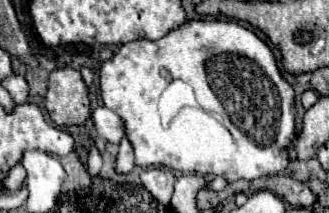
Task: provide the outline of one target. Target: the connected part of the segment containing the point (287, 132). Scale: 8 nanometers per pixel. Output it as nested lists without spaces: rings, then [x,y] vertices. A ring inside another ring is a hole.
[[[221,19],[185,21],[181,27],[173,29],[171,33],[167,33],[165,37],[161,37],[157,41],[139,39],[139,41],[125,43],[125,45],[121,45],[121,49],[115,53],[115,57],[111,61],[105,61],[101,65],[99,81],[101,81],[103,103],[105,103],[105,107],[113,109],[123,119],[127,139],[131,141],[131,145],[135,149],[135,165],[139,165],[143,169],[165,165],[165,167],[181,171],[181,173],[219,175],[219,177],[225,177],[231,183],[231,181],[237,181],[237,179],[257,179],[257,177],[263,177],[263,175],[275,175],[275,173],[287,169],[287,165],[291,163],[291,157],[289,157],[287,149],[295,139],[293,87],[277,71],[275,55],[271,53],[271,49],[253,31],[245,29],[243,25],[239,25],[235,21],[221,21]]]

